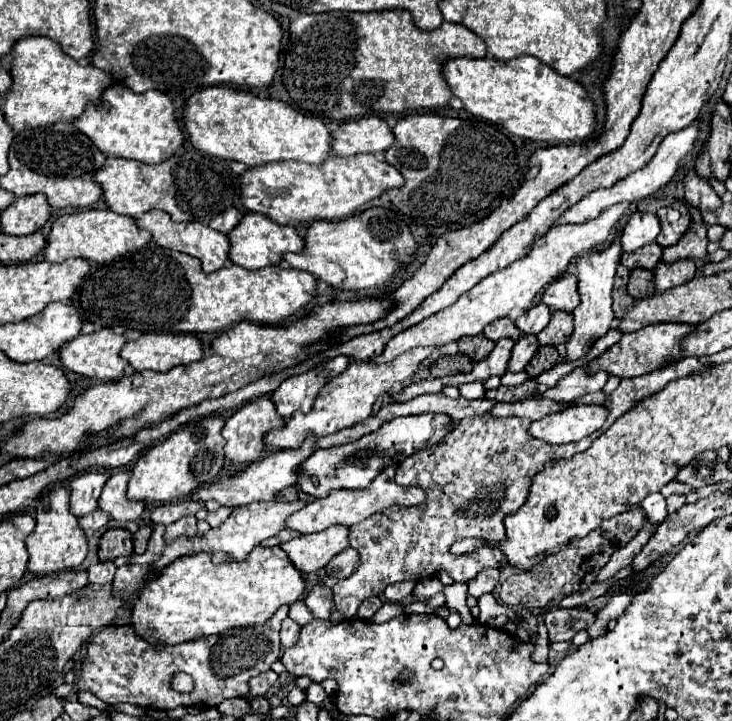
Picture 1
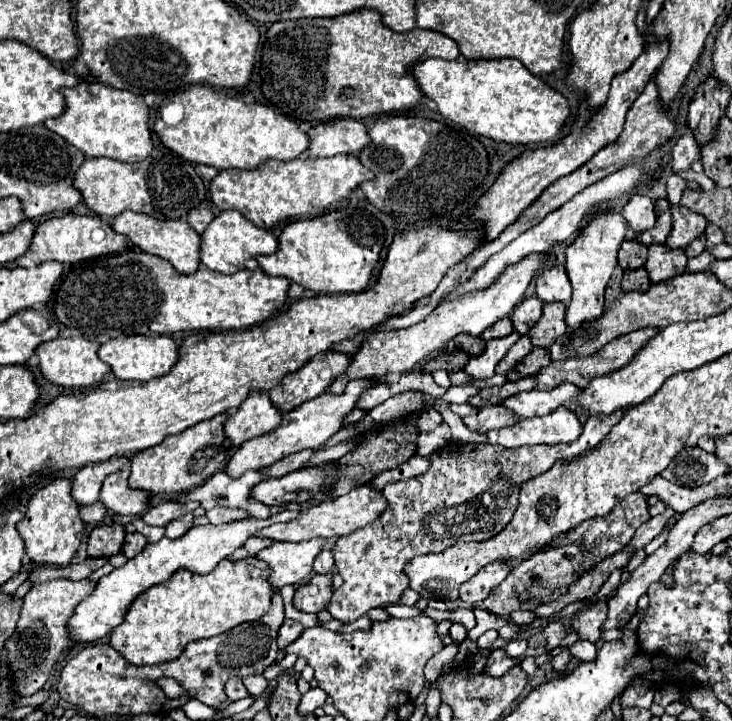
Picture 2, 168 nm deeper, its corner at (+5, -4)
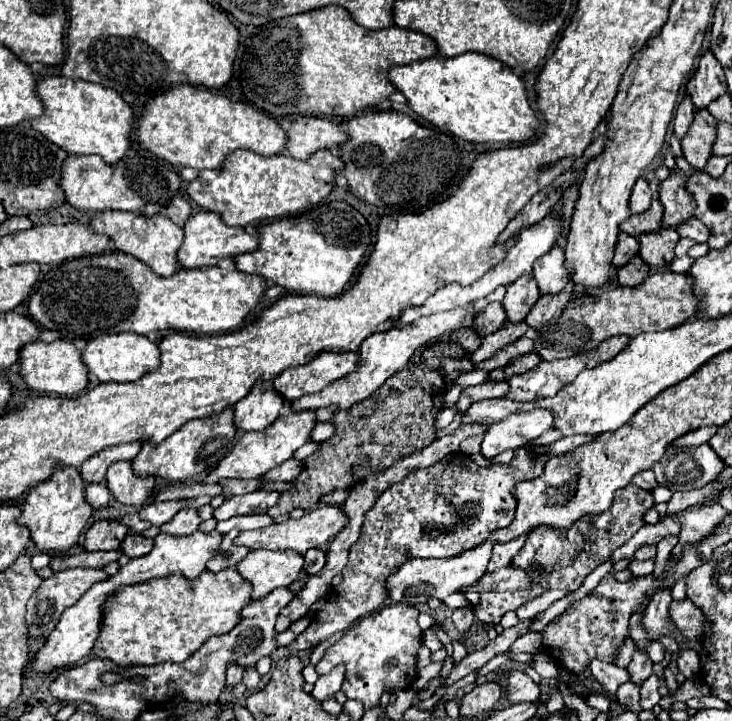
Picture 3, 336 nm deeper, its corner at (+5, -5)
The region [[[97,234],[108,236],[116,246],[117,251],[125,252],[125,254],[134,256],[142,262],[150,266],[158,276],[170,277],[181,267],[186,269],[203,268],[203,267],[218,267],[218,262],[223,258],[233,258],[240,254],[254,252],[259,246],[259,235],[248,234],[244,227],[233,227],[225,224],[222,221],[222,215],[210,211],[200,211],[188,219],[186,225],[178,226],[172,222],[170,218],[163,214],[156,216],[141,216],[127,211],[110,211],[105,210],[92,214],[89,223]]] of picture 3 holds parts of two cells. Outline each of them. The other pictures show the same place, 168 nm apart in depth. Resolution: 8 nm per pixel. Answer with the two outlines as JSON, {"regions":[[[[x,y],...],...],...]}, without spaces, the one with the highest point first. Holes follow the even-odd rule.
{"regions":[[[[105,210],[92,214],[89,225],[97,234],[108,236],[114,241],[117,251],[125,252],[125,254],[142,260],[158,276],[170,277],[178,272],[178,269],[181,269],[178,250],[185,238],[184,227],[178,226],[163,214],[141,216],[127,211]]],[[[200,211],[188,219],[184,225],[182,246],[178,250],[178,260],[186,269],[218,267],[223,258],[233,258],[240,254],[254,252],[259,246],[259,235],[248,234],[244,227],[233,227],[222,221],[222,215],[210,211]]]]}

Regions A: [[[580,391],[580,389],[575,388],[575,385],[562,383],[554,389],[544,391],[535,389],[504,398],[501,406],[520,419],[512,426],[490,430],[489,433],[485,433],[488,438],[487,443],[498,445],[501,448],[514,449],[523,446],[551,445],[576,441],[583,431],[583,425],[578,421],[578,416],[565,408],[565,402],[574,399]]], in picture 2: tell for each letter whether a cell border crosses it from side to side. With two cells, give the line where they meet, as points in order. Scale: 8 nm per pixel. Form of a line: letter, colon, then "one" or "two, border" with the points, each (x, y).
A: two, border (564, 406), (560, 405), (546, 414), (520, 419)

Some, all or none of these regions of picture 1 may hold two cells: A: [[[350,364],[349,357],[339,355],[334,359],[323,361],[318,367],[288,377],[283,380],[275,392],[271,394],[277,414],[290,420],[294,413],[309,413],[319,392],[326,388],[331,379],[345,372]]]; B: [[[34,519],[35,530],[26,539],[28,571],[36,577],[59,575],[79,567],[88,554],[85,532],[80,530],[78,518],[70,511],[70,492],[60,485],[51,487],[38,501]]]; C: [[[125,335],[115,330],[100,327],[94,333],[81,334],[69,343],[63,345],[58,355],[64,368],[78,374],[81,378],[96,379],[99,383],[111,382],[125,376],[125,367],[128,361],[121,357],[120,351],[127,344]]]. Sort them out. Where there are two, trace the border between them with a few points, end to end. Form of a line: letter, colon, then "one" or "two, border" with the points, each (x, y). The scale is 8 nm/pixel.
A: one
B: one
C: one

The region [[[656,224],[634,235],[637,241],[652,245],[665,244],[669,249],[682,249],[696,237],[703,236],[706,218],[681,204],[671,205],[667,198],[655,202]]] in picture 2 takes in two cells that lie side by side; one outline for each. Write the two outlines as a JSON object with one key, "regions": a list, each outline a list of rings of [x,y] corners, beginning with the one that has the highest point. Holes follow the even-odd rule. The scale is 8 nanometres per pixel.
{"regions":[[[[667,198],[658,199],[655,202],[656,224],[646,231],[634,235],[637,241],[652,245],[654,243],[665,244],[672,229],[671,203]]],[[[681,204],[671,205],[672,229],[668,235],[665,245],[669,249],[682,249],[696,237],[703,236],[706,230],[706,218],[701,213],[691,211]]]]}

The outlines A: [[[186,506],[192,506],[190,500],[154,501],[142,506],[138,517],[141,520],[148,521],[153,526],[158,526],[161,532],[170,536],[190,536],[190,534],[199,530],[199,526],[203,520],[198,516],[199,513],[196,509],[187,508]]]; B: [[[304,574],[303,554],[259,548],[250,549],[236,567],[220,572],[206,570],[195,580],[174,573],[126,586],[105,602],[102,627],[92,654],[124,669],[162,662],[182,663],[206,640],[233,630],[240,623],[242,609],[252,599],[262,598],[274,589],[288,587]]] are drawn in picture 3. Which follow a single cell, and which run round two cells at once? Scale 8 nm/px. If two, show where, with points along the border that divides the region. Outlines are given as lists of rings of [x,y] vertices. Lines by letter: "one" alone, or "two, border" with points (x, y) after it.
A: two, border (186, 508), (182, 507), (159, 527)
B: two, border (235, 567), (251, 585), (252, 598)

